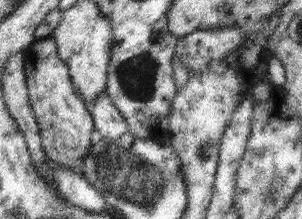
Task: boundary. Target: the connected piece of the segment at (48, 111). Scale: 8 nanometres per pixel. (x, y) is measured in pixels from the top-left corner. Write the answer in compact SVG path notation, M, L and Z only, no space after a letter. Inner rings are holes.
M48 36L46 40L34 41L33 47L25 51L25 76L28 90L28 104L34 112L37 126L40 128L42 146L48 159L56 161L62 167L79 169L80 162L92 147L93 117L88 111L88 103L78 93L72 83L70 69L58 57L56 39Z

